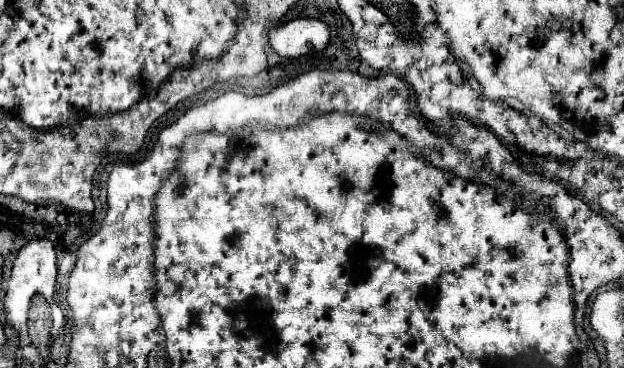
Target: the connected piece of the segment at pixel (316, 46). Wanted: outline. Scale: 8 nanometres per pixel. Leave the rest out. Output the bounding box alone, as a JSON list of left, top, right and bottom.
[268,17,328,57]

